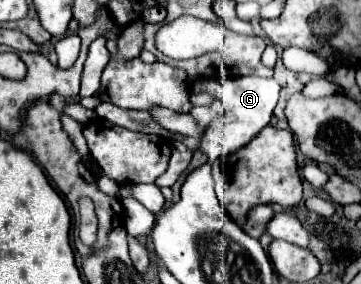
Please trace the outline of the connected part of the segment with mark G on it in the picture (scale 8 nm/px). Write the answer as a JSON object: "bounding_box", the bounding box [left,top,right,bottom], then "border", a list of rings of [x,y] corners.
{"bounding_box":[190,76,280,162],"border":[[[218,76],[216,78],[204,78],[192,84],[190,94],[209,93],[218,98],[224,106],[224,112],[216,118],[216,122],[206,130],[206,134],[200,138],[198,150],[208,154],[210,162],[216,162],[216,158],[236,152],[238,148],[246,146],[254,134],[258,134],[264,126],[268,126],[272,118],[272,108],[278,102],[280,86],[274,78],[256,78],[256,76]]]}

